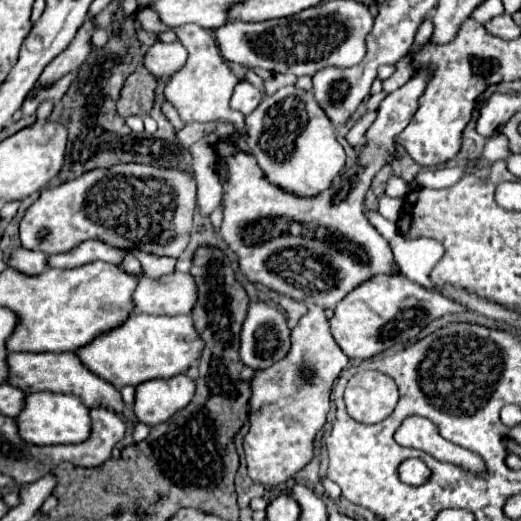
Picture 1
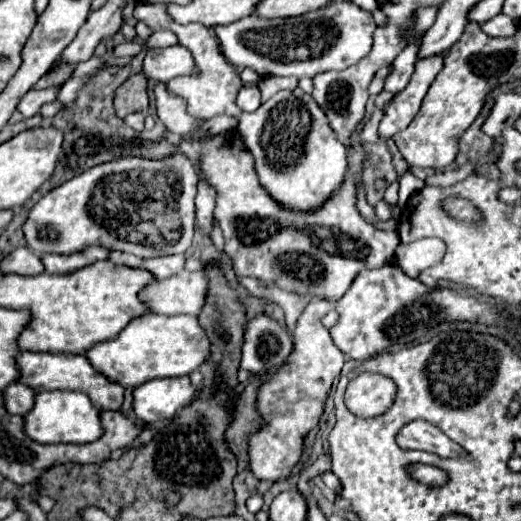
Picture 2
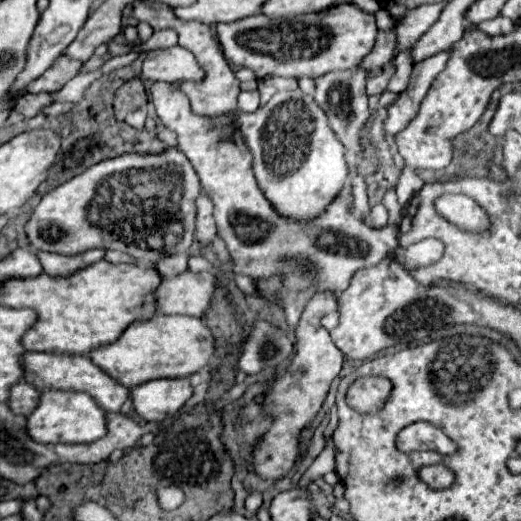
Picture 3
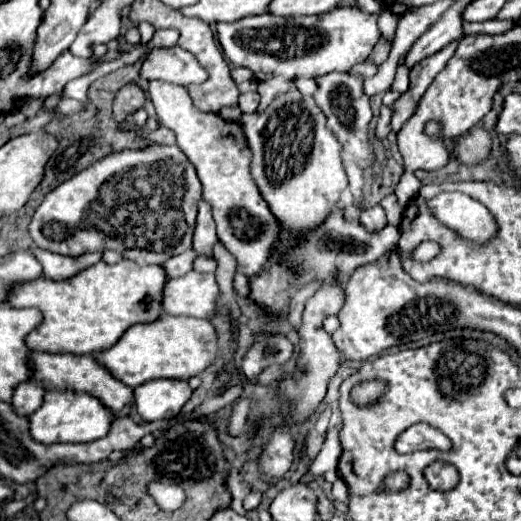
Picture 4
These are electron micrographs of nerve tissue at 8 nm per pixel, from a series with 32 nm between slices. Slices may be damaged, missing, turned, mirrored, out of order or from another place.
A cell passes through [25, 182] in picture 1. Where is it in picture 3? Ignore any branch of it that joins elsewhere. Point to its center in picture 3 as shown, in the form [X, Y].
[5, 181]

